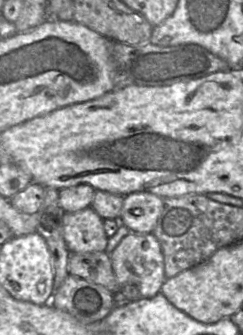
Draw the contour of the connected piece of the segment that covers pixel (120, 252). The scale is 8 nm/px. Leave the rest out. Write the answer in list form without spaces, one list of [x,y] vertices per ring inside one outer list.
[[[129,232],[109,254],[112,270],[119,286],[133,284],[137,286],[142,298],[157,295],[166,280],[161,246],[153,233]]]

